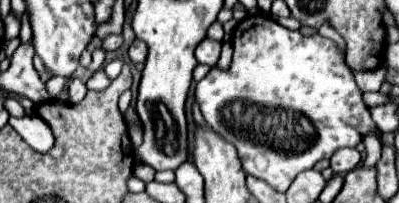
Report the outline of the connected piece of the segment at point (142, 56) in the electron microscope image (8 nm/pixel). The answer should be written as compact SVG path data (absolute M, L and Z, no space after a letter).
M135 39L133 45L129 47L129 59L131 59L135 65L145 63L145 59L147 59L147 45L145 45L143 41Z

